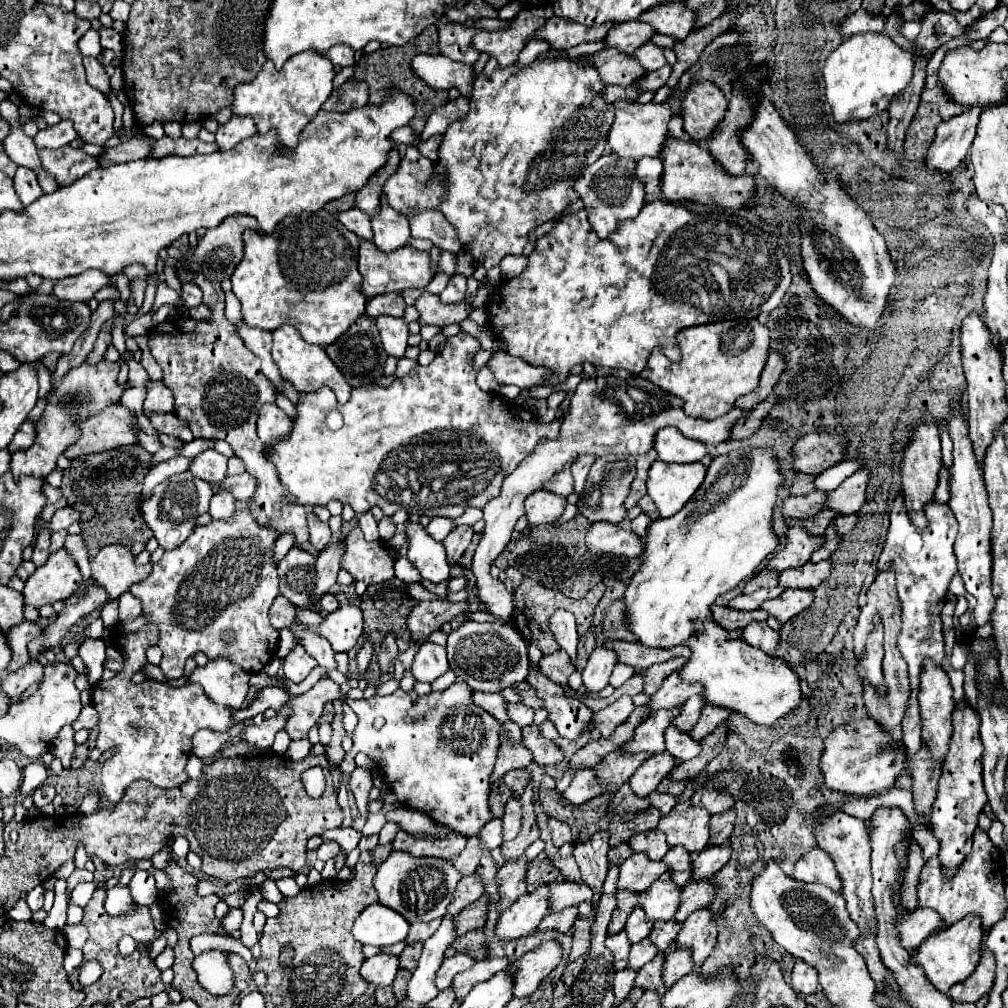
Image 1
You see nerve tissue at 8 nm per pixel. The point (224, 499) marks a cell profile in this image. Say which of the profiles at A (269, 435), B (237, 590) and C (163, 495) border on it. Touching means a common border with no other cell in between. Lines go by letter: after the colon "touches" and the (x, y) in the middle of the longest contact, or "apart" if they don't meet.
A: apart
B: touches (229, 518)
C: touches (210, 500)

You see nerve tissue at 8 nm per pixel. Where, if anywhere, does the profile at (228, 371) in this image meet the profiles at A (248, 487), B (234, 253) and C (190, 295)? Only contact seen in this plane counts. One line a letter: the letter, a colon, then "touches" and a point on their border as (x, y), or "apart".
A: touches (255, 479)
B: touches (205, 276)
C: touches (199, 289)

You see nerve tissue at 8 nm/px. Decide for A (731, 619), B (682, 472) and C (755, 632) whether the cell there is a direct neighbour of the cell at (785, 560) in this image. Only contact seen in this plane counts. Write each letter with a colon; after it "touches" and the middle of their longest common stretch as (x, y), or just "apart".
A: apart
B: apart
C: apart

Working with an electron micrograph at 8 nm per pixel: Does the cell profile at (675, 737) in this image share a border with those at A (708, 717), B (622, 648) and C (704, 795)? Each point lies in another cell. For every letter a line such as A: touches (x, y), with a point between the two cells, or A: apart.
A: touches (693, 737)
B: apart
C: apart

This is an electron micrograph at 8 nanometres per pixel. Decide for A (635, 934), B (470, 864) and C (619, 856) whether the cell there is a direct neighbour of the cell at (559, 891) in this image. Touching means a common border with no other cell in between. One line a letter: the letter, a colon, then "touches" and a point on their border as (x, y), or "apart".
A: apart
B: apart
C: apart

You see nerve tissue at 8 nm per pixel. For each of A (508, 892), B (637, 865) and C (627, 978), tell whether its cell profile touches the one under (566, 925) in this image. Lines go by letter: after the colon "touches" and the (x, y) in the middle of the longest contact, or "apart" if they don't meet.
A: apart
B: apart
C: apart

